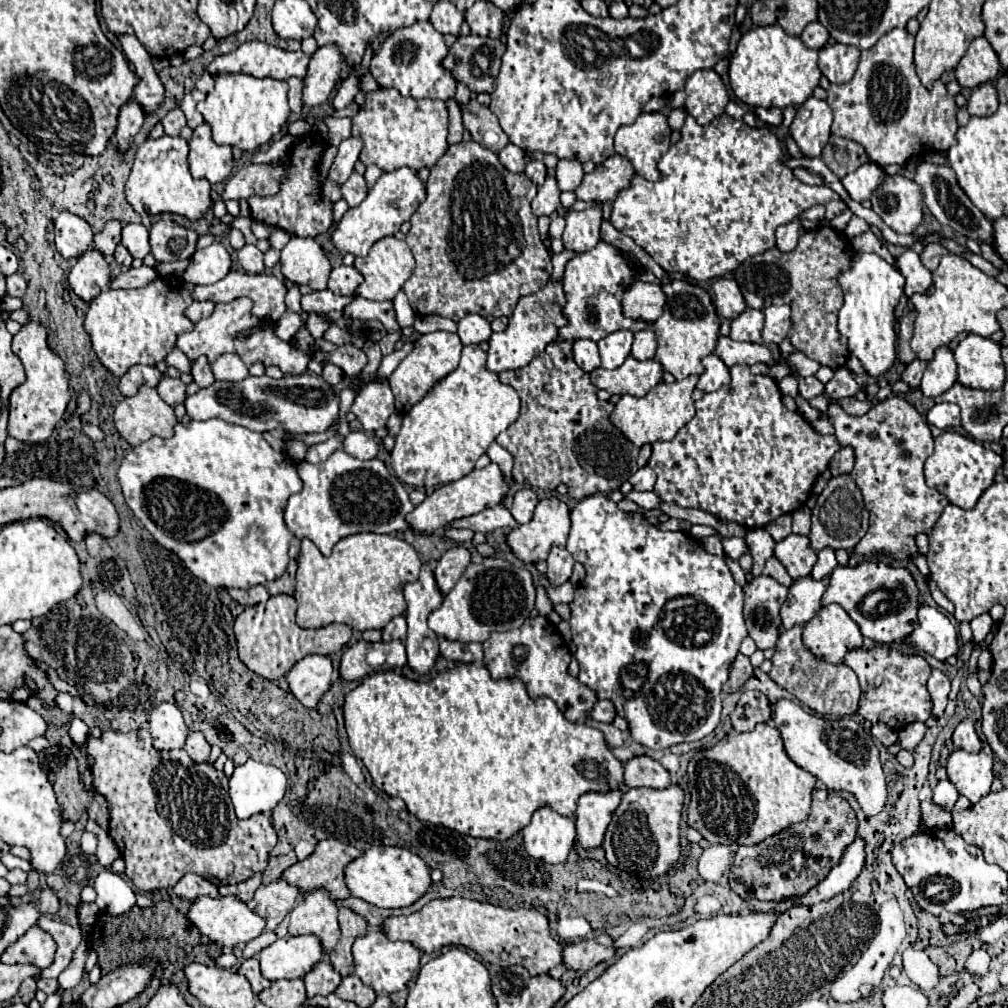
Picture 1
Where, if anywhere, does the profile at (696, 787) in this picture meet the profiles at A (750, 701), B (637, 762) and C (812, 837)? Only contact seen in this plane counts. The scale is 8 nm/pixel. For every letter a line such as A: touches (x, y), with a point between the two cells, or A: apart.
A: touches (752, 729)
B: apart
C: touches (785, 828)

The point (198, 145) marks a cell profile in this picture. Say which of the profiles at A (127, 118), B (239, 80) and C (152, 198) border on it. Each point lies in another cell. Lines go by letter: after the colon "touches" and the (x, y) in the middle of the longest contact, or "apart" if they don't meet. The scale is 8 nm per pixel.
A: apart
B: touches (213, 138)
C: touches (191, 172)

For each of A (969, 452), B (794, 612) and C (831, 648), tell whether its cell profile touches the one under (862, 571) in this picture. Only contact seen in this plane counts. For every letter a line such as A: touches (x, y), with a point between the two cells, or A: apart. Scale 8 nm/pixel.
A: apart
B: touches (825, 591)
C: touches (848, 614)

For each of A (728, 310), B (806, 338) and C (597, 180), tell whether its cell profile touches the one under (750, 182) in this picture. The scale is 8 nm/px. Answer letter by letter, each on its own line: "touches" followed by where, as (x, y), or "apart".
A: touches (717, 278)
B: touches (754, 255)
C: touches (624, 187)

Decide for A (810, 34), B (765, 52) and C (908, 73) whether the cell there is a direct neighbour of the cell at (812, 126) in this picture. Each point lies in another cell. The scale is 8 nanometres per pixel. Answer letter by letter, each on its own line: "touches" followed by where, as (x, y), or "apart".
A: apart
B: touches (805, 100)
C: touches (832, 115)

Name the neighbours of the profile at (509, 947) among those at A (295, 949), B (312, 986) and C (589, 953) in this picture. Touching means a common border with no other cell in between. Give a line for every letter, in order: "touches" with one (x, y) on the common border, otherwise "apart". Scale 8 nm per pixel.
A: apart
B: apart
C: touches (562, 953)

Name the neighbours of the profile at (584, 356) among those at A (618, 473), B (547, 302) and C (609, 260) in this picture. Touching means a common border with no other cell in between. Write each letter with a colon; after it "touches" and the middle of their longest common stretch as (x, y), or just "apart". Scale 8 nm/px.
A: touches (575, 360)
B: apart
C: touches (587, 339)

